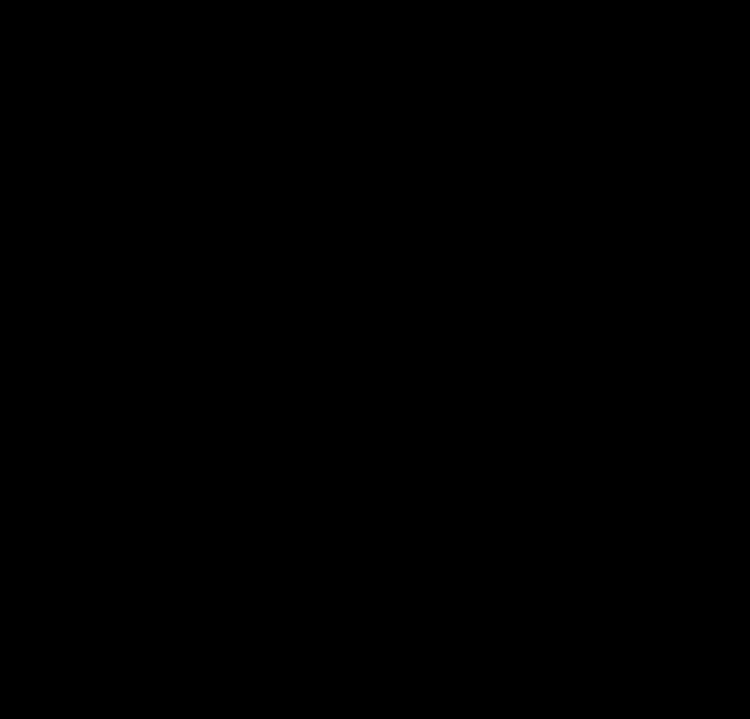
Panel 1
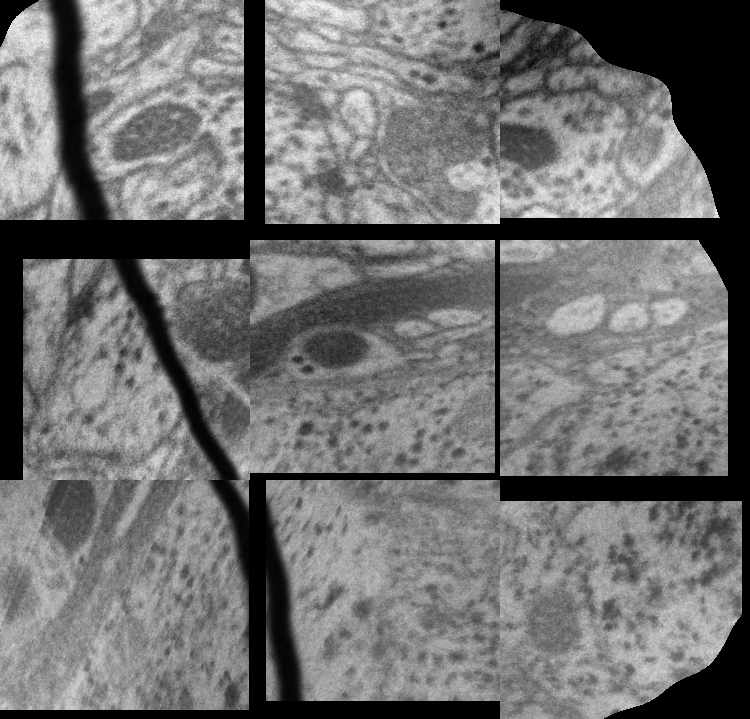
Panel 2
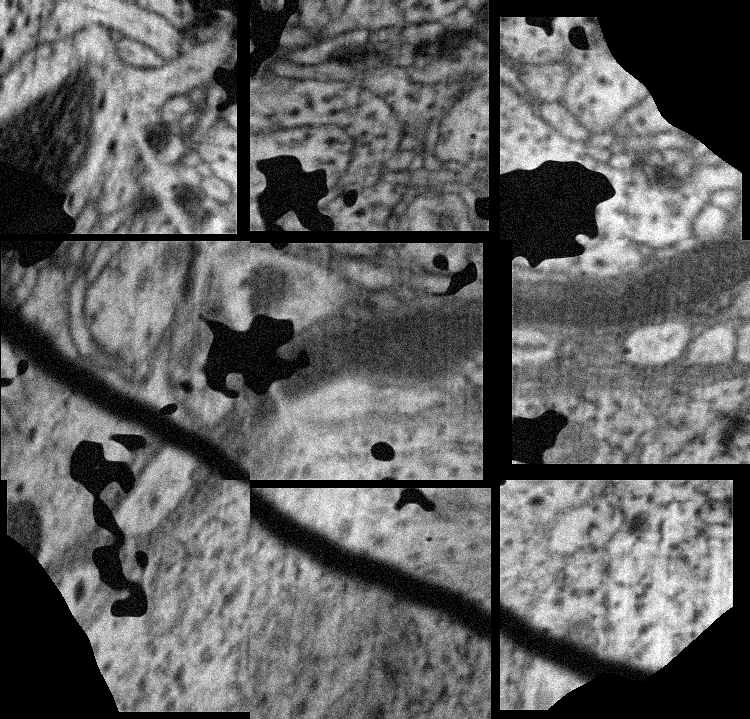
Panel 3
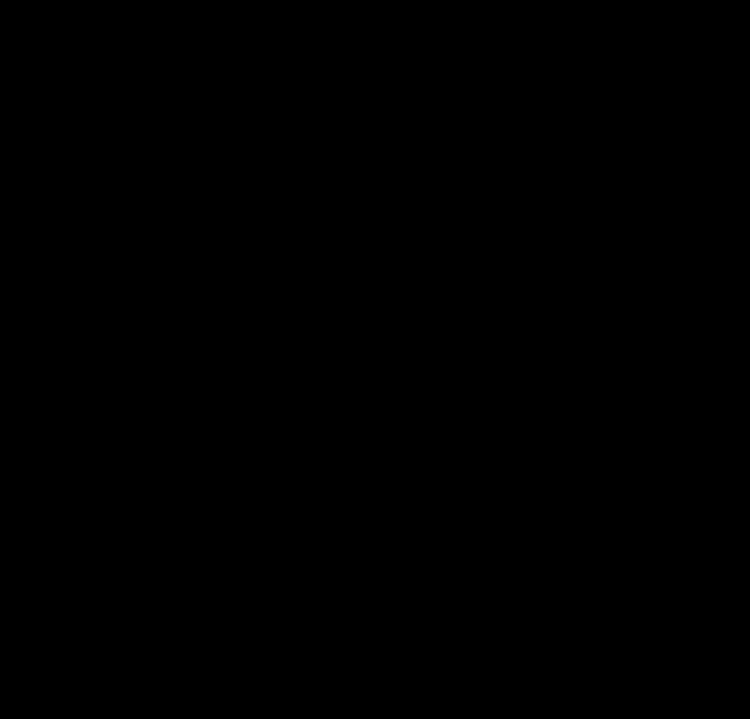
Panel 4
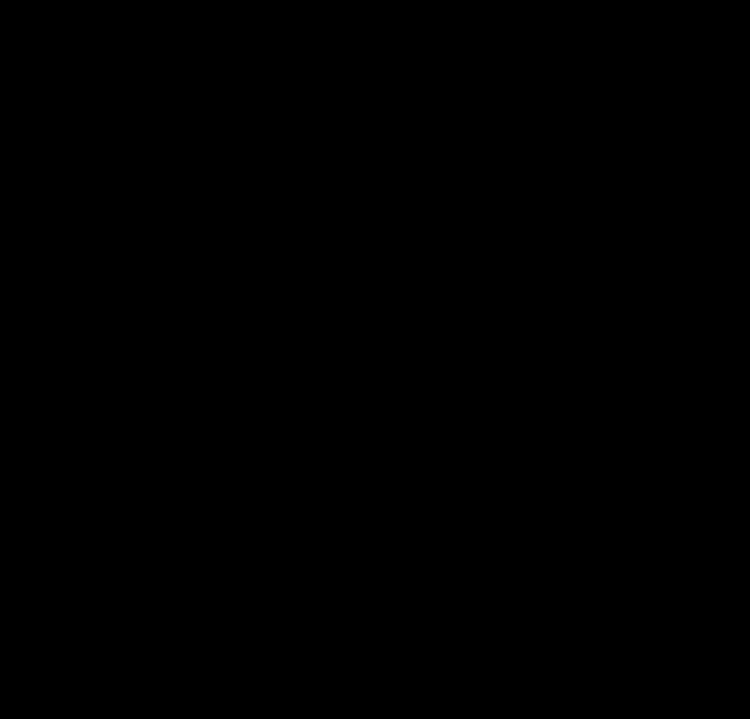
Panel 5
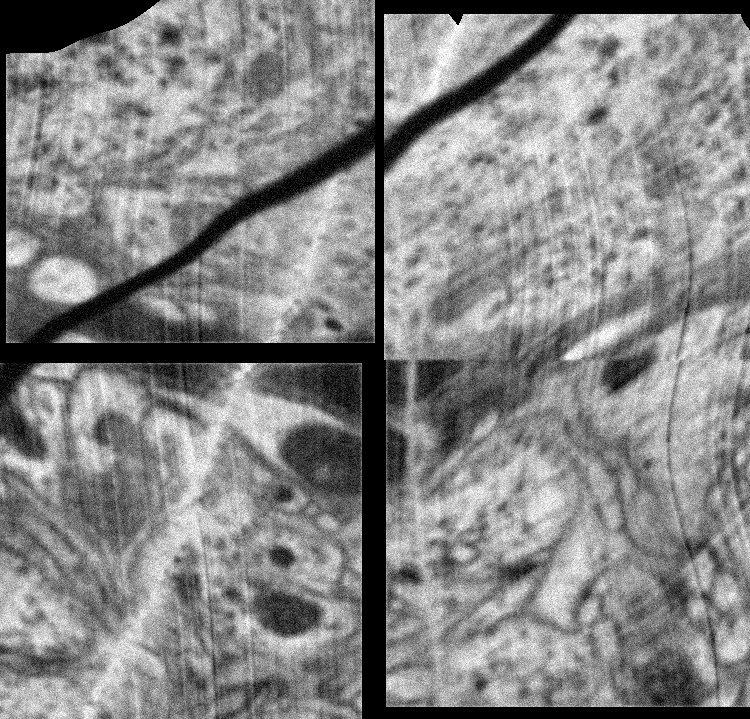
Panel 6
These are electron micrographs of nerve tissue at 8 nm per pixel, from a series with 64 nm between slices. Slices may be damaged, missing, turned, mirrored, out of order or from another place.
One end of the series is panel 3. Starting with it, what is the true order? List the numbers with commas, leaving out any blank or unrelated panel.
3, 6, 2

